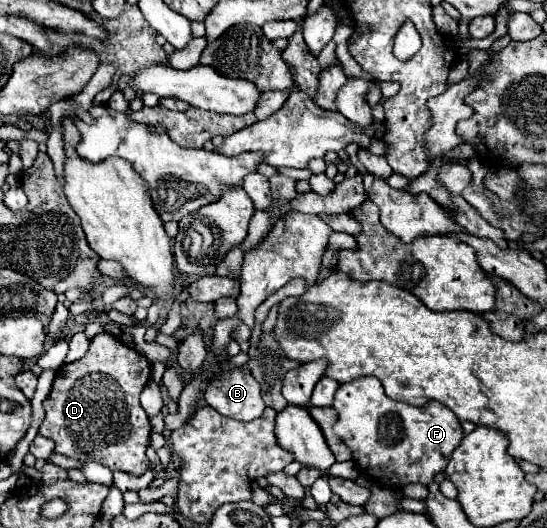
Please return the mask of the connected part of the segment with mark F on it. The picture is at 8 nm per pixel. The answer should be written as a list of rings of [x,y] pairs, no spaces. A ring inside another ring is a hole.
[[[359,377],[339,385],[333,407],[339,415],[333,431],[353,451],[353,461],[361,473],[385,487],[403,487],[409,483],[429,485],[447,467],[451,453],[465,435],[455,413],[441,403],[429,401],[425,407],[413,407],[389,399],[377,377]]]

